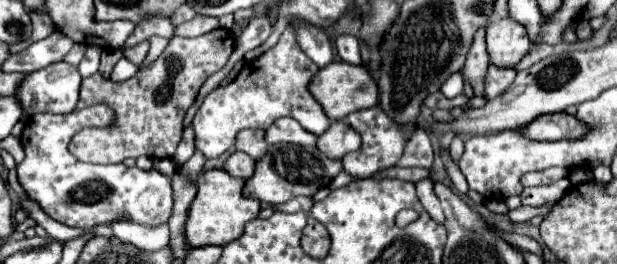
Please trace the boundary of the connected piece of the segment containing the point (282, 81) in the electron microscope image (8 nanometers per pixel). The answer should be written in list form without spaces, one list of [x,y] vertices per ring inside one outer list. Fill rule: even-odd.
[[[288,26],[274,48],[270,48],[256,60],[246,62],[240,74],[230,84],[220,86],[206,96],[192,122],[196,130],[196,148],[202,150],[206,158],[216,158],[234,146],[236,132],[244,128],[266,130],[272,124],[268,120],[276,120],[282,116],[298,120],[304,130],[320,136],[330,126],[330,120],[308,92],[308,82],[316,72],[318,66],[298,48],[294,28]]]

